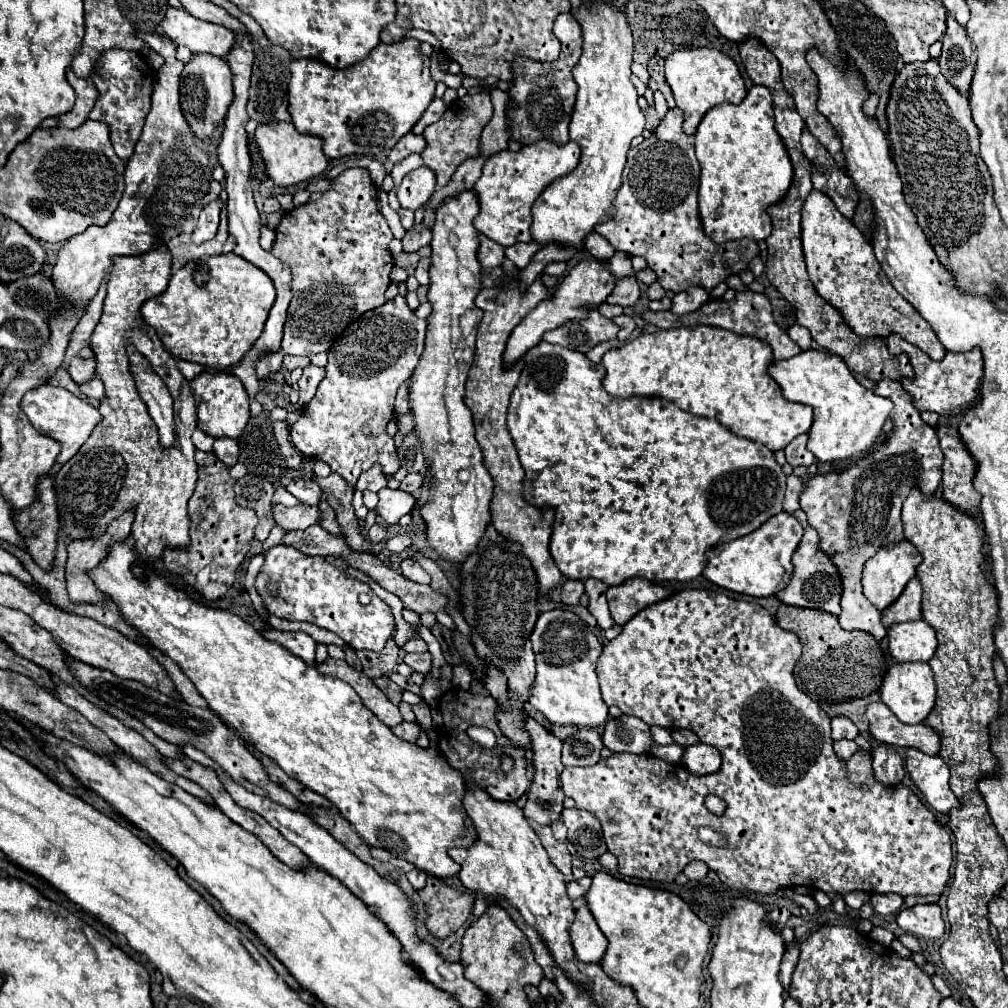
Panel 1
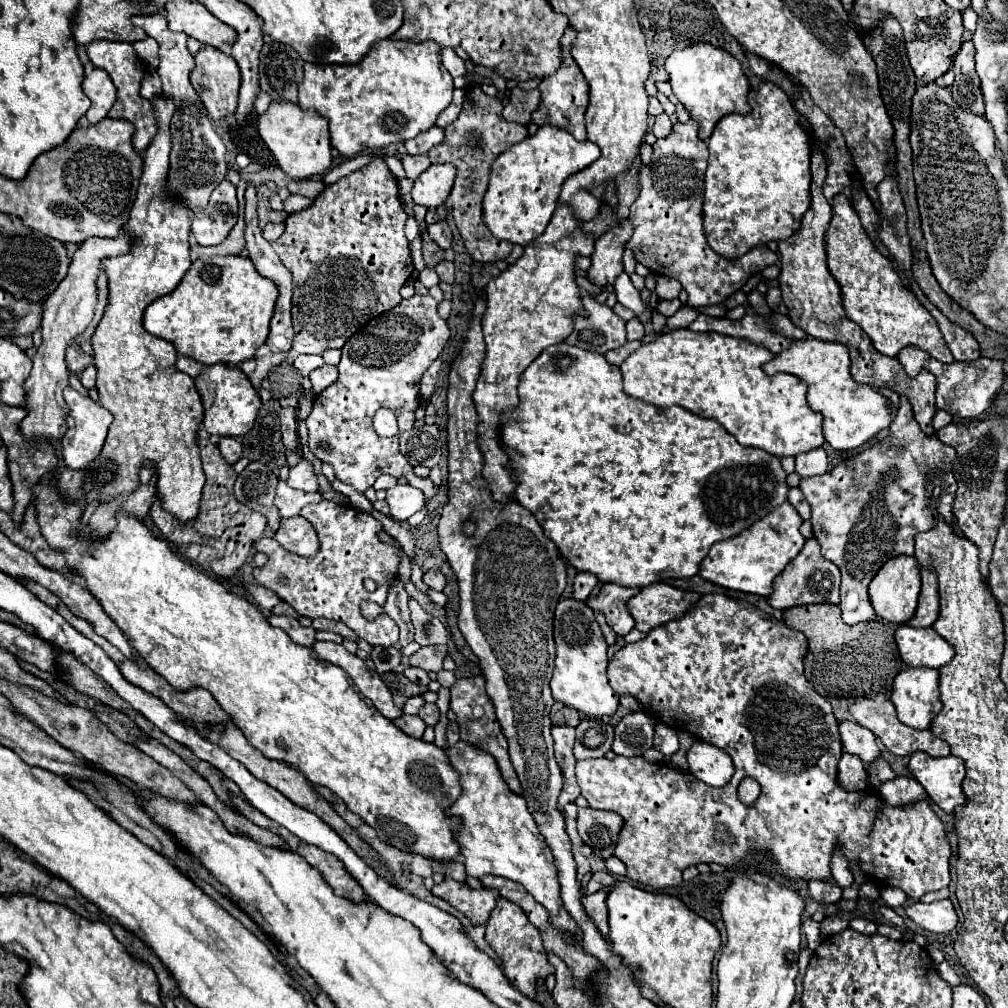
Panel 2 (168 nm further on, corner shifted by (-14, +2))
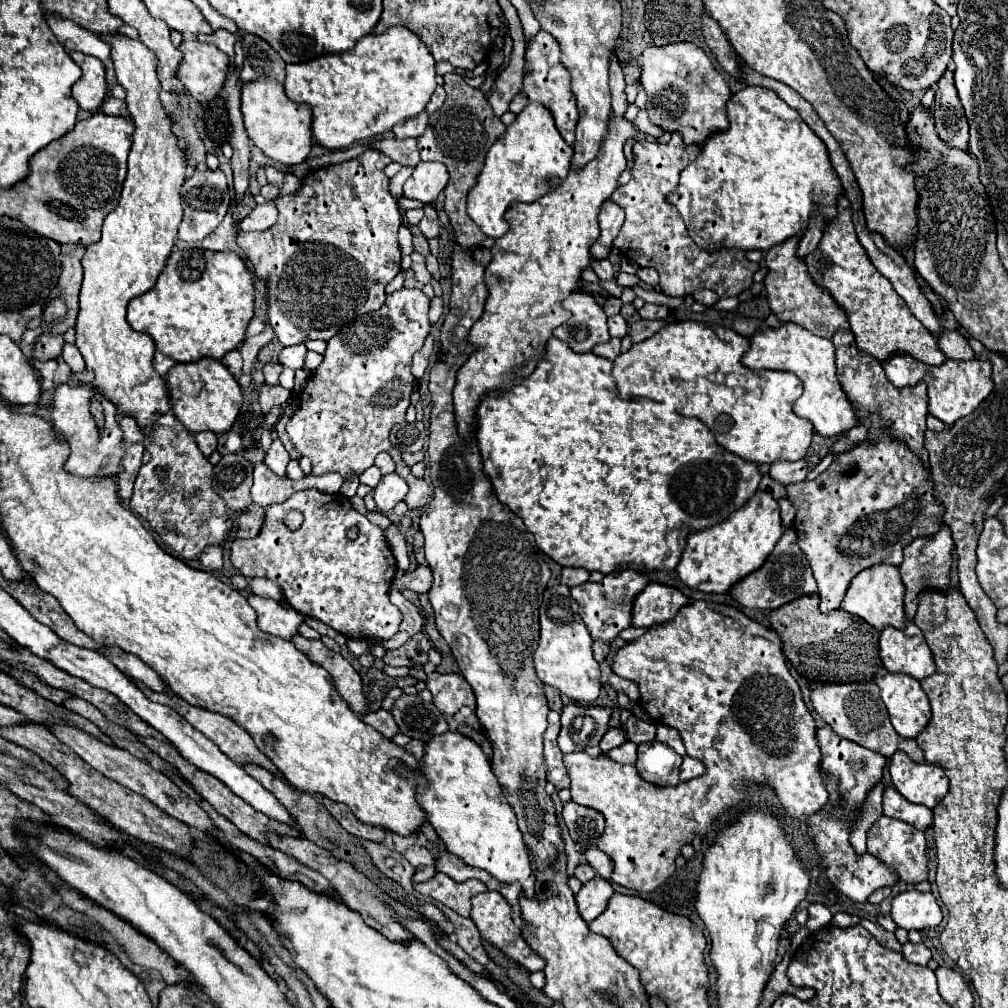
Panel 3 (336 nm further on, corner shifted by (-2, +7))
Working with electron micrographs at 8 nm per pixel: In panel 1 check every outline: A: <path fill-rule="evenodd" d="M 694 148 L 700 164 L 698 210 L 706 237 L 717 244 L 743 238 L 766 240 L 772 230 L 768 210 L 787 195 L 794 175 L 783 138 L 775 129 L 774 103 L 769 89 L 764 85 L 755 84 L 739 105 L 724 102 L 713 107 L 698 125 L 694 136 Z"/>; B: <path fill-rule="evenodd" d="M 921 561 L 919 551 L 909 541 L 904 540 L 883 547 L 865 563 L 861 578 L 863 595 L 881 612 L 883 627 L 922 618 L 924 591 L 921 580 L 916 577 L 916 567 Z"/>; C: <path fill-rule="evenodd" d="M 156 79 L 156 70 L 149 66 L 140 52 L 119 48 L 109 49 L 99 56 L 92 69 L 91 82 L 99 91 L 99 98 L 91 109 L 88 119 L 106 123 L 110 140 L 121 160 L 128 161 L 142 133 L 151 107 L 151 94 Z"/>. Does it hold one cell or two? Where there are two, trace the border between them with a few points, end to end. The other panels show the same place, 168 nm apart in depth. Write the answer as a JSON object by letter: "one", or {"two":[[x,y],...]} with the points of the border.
{"A":"one","B":{"two":[[915,577],[904,587],[899,596],[881,612]]},"C":"one"}

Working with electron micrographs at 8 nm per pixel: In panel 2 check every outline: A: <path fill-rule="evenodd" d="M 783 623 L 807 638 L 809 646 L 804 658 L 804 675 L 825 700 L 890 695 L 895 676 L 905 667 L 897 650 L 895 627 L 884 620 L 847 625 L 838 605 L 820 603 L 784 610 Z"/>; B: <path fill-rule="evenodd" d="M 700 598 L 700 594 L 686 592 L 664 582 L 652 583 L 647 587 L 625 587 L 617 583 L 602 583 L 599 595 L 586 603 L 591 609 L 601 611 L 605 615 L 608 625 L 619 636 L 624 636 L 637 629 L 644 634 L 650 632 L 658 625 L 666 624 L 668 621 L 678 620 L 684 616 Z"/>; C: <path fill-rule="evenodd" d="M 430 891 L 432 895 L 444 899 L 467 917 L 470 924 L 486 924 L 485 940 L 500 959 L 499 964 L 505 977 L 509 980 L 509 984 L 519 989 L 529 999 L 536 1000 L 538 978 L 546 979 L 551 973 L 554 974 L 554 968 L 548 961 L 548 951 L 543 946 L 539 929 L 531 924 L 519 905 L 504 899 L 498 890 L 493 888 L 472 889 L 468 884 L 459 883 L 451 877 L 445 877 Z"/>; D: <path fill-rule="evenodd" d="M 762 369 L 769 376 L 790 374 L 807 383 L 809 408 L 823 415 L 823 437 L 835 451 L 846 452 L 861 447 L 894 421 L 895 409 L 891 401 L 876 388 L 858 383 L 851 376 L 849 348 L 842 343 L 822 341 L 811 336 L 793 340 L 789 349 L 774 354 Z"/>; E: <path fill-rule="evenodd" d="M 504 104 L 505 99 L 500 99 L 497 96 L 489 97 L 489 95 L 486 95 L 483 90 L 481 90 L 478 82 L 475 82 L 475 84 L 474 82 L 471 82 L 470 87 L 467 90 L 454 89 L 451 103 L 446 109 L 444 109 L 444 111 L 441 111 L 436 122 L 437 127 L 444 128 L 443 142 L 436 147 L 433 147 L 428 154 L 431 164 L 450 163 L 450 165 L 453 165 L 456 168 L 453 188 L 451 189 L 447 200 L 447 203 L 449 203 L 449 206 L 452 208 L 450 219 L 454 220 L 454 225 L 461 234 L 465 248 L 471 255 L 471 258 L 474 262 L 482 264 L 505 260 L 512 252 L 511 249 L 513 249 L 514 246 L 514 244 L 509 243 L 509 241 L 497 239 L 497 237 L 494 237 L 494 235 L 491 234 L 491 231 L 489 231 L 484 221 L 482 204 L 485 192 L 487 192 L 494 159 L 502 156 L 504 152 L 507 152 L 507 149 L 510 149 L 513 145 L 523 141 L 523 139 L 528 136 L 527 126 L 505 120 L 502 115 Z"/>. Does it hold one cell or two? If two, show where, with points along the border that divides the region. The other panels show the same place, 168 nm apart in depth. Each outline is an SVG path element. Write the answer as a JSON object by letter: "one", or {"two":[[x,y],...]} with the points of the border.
{"A":"one","B":{"two":[[640,588],[625,606],[634,621],[634,628]]},"C":{"two":[[500,896],[490,911],[486,923]]},"D":"one","E":{"two":[[465,90],[460,111],[444,128]]}}

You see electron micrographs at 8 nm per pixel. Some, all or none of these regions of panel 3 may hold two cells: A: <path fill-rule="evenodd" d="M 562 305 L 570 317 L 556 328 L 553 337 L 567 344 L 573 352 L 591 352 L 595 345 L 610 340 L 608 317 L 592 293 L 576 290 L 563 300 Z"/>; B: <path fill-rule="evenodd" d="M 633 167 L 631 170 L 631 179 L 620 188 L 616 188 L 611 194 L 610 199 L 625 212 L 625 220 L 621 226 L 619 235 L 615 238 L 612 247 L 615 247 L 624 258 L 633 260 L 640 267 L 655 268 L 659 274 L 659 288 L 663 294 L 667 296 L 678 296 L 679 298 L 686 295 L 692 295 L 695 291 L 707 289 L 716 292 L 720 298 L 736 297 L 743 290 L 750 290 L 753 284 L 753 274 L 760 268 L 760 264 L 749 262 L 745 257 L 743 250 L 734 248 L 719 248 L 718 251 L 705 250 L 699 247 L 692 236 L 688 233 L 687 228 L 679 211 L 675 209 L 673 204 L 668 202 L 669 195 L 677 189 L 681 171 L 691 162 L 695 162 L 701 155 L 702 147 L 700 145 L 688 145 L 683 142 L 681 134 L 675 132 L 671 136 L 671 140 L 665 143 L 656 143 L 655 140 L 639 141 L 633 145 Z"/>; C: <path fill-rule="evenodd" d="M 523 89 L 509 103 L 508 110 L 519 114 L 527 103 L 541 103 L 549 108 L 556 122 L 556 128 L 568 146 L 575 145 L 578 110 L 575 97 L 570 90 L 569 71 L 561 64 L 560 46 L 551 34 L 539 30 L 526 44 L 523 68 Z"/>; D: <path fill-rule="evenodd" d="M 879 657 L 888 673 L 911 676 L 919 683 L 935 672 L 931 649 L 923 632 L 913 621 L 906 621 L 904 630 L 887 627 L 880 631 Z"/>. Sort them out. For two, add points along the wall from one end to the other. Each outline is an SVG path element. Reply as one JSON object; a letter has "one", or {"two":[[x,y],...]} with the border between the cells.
{"A":"one","B":"one","C":"one","D":"one"}

